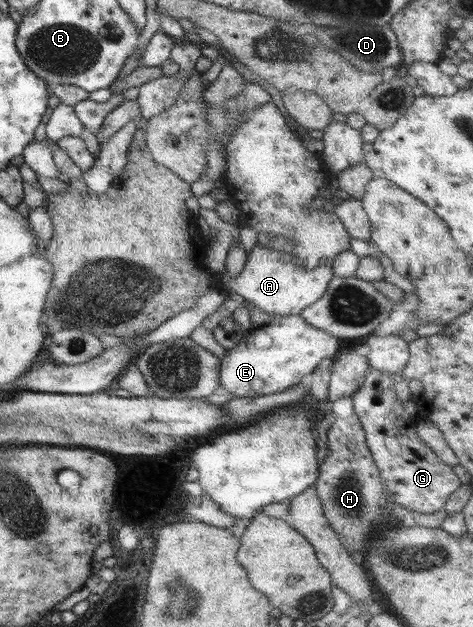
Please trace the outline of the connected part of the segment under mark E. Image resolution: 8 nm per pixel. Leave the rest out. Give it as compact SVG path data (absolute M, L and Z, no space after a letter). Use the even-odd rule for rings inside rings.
M300 314L285 315L285 323L273 323L249 329L238 344L235 344L220 359L220 391L238 397L271 395L297 386L326 357L334 359L342 348L339 337L315 329Z

